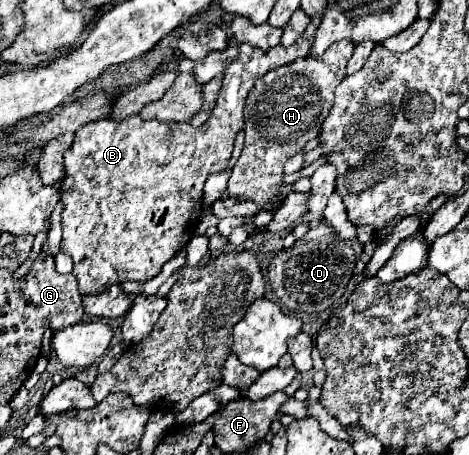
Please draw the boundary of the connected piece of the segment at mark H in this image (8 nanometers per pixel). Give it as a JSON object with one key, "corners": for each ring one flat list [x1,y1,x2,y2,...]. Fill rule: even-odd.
{"corners":[[348,40,336,42,322,58,296,58,290,64,284,64,276,70,270,70,262,78,256,80,252,86,246,108,244,108,244,132,246,132,246,144,242,148,242,154,232,170,230,182,228,182,228,194,232,198,248,198,260,206,270,206,270,200,280,192,282,188,282,166,288,158,292,158,296,152,300,152,306,142,314,140,320,134,320,126,324,118,328,116,332,102,334,102,334,90,336,86,346,78,346,64,352,58,354,44]]}

